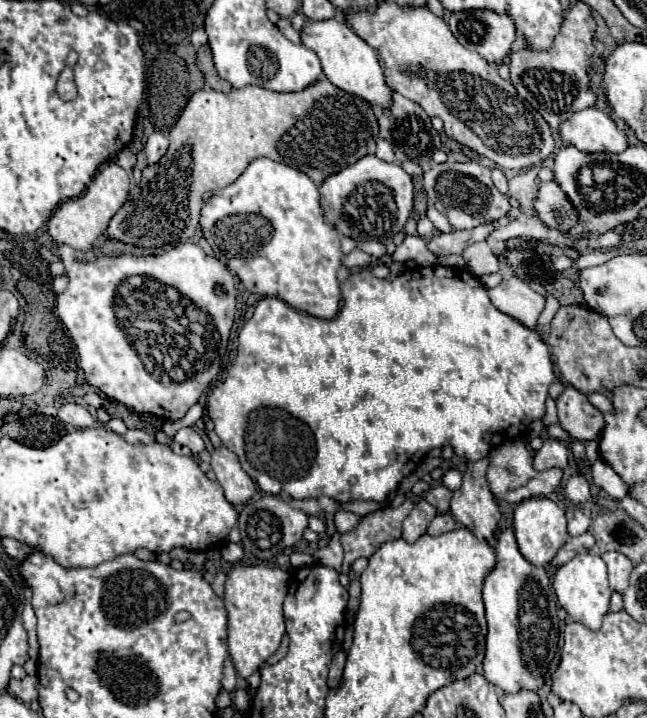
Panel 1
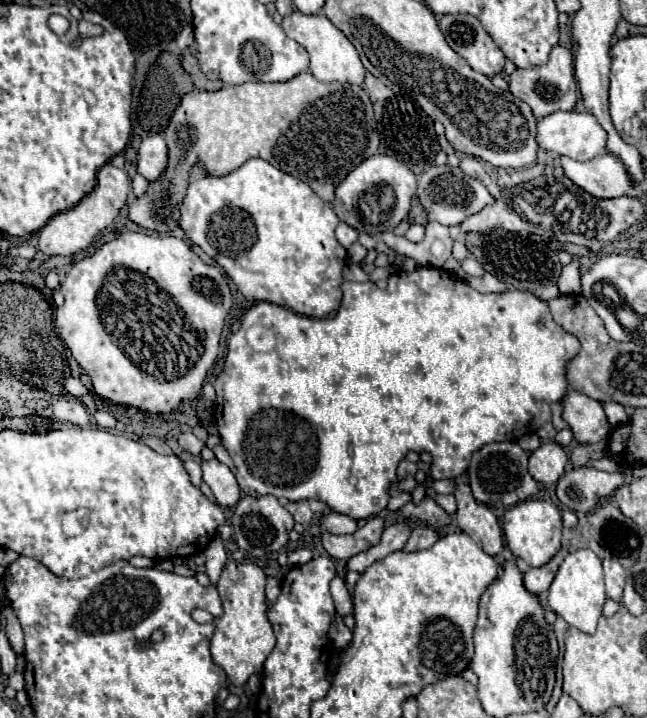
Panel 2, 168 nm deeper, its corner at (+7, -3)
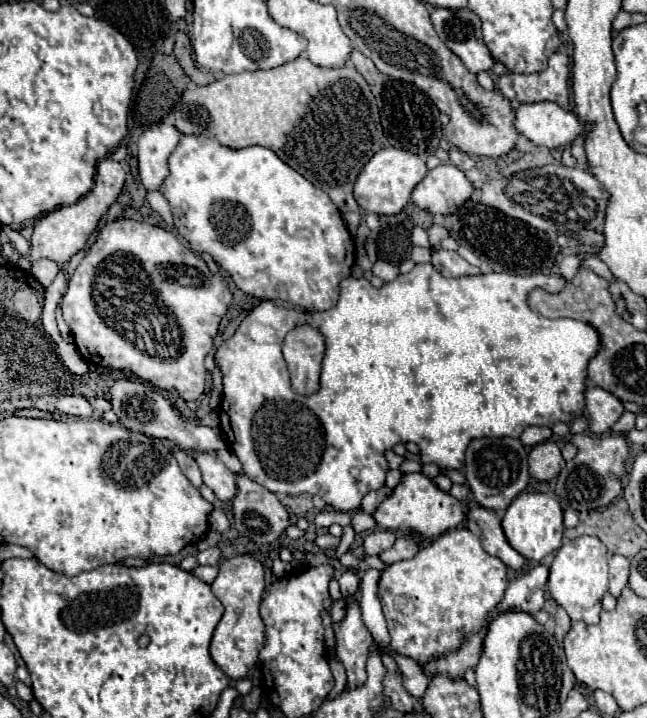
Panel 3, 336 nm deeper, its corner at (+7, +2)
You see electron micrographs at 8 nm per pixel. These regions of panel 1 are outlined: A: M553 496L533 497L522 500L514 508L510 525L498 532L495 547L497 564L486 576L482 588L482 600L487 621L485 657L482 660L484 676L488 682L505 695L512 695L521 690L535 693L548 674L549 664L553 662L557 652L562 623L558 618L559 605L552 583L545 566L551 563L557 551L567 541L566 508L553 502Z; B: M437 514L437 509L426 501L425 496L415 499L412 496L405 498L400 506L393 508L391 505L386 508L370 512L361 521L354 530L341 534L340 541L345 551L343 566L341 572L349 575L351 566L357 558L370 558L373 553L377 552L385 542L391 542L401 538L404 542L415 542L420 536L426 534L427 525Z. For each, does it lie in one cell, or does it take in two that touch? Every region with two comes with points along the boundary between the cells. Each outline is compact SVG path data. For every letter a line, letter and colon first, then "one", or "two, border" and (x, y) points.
A: two, border (510, 524), (520, 553), (534, 565), (544, 567)
B: two, border (415, 499), (412, 508), (402, 520), (401, 537)

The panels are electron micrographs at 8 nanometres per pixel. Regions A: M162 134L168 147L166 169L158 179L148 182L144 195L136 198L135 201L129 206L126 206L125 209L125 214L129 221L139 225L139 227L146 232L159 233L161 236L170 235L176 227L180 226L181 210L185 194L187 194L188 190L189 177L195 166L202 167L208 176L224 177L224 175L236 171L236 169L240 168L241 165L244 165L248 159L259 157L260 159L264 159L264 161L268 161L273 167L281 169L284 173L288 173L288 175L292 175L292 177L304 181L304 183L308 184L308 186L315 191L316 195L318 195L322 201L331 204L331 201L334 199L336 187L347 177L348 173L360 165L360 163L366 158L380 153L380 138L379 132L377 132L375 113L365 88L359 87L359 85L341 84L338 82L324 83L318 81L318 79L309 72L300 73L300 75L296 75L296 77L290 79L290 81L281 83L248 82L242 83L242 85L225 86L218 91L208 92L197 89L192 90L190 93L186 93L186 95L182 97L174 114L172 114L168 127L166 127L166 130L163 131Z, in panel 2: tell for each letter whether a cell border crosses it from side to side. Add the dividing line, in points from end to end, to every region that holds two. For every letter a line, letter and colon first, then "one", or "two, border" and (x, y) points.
A: one

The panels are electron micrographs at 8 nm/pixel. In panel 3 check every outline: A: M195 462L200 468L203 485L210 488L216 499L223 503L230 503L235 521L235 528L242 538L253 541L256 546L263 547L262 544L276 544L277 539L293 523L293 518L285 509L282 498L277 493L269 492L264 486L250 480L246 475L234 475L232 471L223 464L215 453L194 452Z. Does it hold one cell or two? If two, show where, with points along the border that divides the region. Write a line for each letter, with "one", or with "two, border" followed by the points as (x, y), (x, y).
A: two, border (235, 475), (235, 494), (230, 502)

